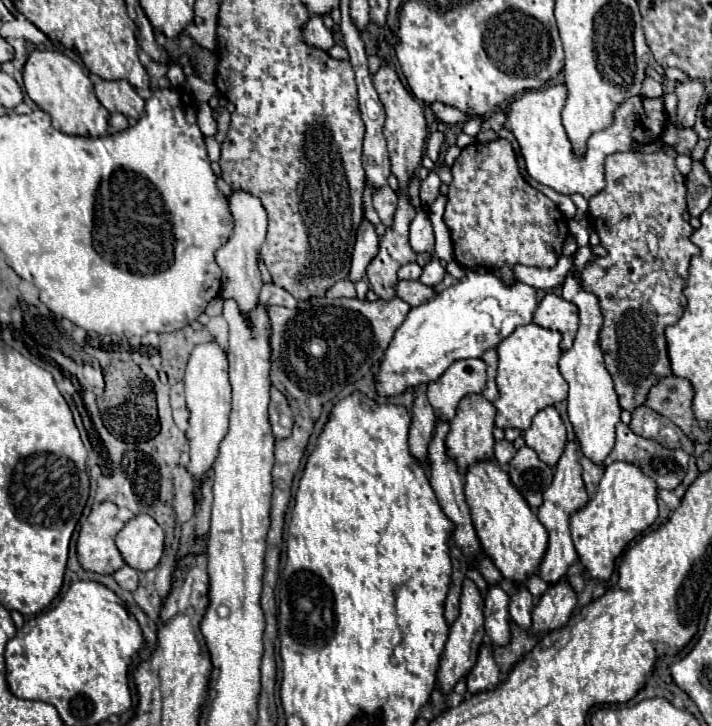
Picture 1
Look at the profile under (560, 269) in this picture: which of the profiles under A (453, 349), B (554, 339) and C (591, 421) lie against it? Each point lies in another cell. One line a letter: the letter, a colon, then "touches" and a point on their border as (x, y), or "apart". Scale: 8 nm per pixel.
A: touches (527, 283)
B: apart
C: touches (569, 274)

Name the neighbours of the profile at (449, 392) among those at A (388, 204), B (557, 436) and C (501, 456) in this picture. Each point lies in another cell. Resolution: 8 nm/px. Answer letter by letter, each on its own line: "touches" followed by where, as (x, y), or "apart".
A: apart
B: apart
C: apart

